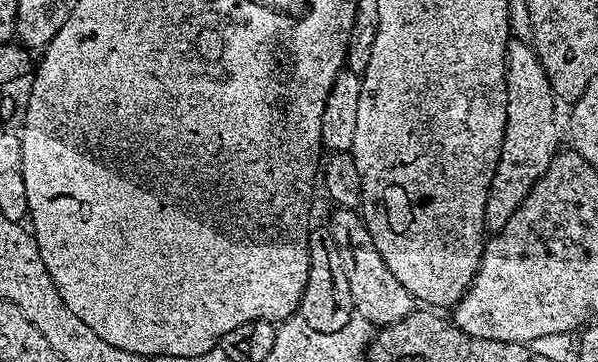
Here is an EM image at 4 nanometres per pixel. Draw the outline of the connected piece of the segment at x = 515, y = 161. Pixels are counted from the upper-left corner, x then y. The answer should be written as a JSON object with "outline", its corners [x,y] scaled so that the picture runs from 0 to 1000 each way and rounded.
{"outline":[[[856,110],[846,127],[846,340],[843,343],[843,387],[839,390],[839,417],[829,453],[829,475],[823,486],[819,511],[819,539],[813,566],[813,633],[829,641],[849,619],[849,605],[856,599],[856,586],[876,564],[876,541],[890,530],[896,497],[916,475],[916,453],[923,453],[926,428],[935,423],[933,403],[933,348],[926,340],[931,320],[930,273],[923,254],[923,232],[910,199],[910,177],[903,177],[900,146],[891,124],[880,110]]]}

